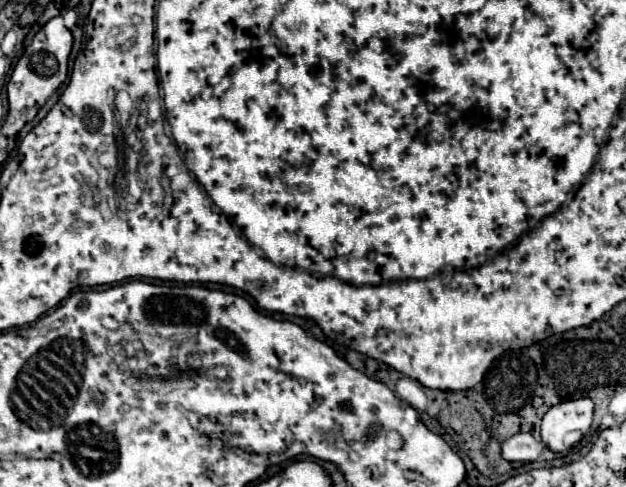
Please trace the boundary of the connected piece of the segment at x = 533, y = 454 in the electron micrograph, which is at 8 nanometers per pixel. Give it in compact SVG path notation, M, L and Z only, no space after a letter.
M515 434L501 444L501 458L507 462L535 462L541 444L531 434Z

